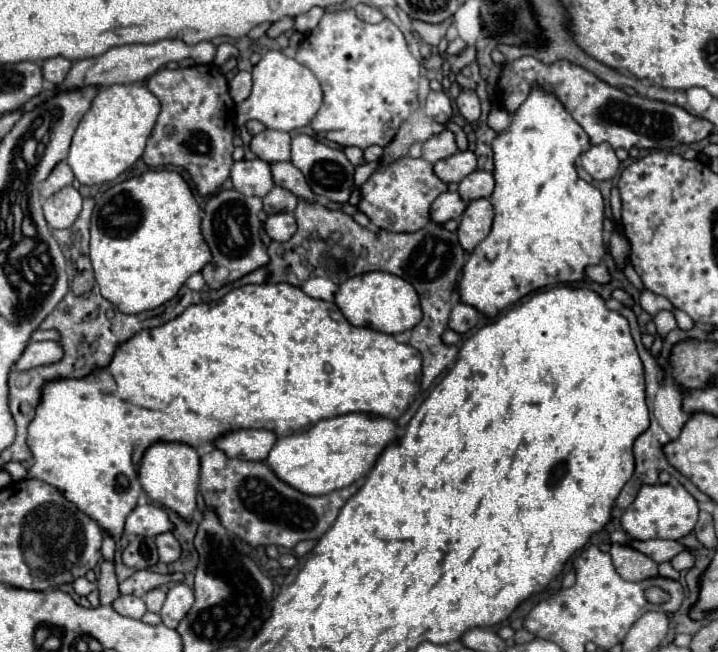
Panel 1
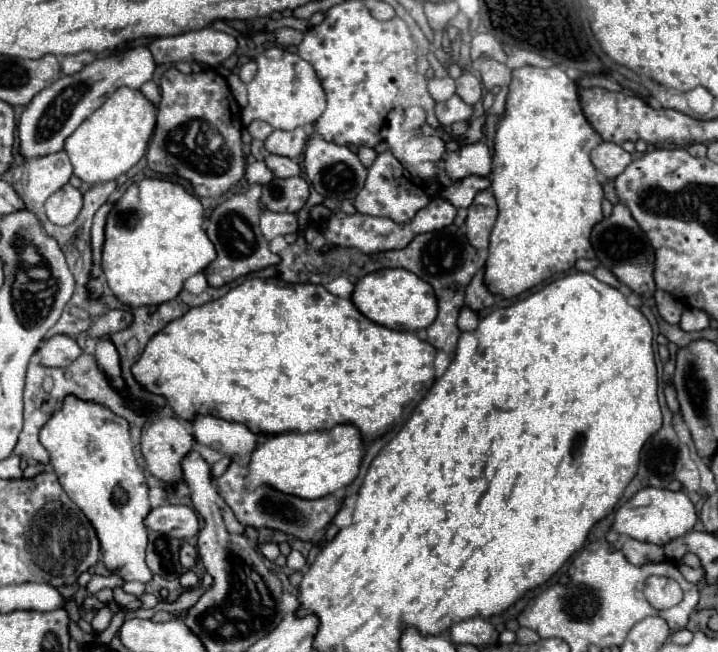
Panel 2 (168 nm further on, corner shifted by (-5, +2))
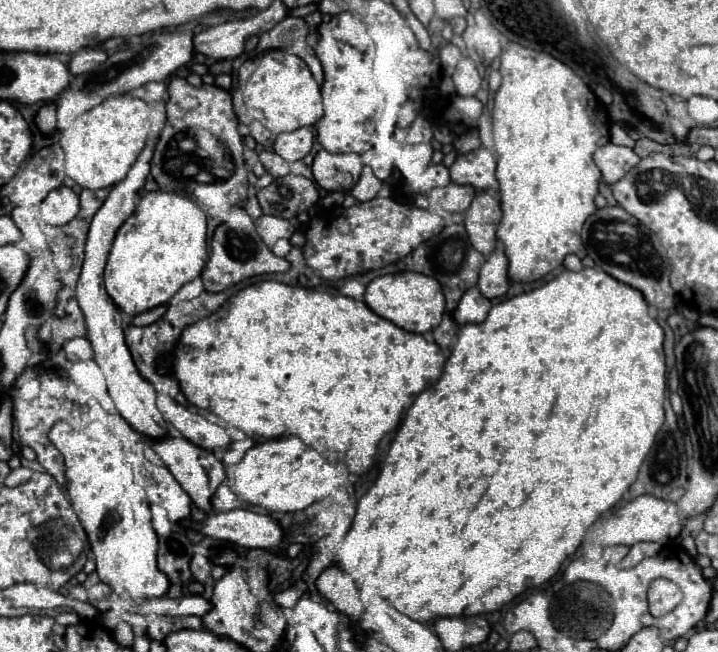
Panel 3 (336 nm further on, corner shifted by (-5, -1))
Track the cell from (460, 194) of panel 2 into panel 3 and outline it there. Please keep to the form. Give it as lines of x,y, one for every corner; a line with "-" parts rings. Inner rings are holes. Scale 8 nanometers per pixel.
450,182
444,188
434,188
430,192
430,200
448,212
466,212
474,194
476,194
474,186
468,186
468,184
460,186

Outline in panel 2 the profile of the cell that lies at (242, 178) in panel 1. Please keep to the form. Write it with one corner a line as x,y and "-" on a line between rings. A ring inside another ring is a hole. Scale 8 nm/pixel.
264,161
250,163
250,165
246,167
246,175
244,175
244,179
248,181
248,185
266,185
266,183
270,183
272,177
274,177
274,175
272,175
272,171
266,167

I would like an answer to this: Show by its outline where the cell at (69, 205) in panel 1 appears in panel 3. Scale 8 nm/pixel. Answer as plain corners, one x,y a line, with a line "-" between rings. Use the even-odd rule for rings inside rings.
60,186
44,198
42,220
50,226
64,226
78,214
78,210
80,204
74,190
68,186

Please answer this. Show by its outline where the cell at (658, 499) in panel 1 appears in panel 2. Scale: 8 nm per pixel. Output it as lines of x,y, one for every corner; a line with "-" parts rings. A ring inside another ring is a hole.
644,487
640,489
630,501
626,501
614,515
612,529
620,535
654,543
654,545
666,545
668,541
682,537
696,525
696,509
690,497
684,491
670,491
670,489
656,489
656,487

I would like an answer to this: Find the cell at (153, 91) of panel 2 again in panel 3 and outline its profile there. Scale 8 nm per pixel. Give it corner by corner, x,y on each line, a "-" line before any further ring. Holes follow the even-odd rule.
148,82
146,86
140,86
140,88
134,88
130,94
144,100
144,102
158,102
164,98
164,92
166,92
166,82

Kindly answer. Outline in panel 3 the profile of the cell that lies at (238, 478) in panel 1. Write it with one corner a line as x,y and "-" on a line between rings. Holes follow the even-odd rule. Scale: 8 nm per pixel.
224,482
220,484
220,488
216,490
216,494
212,496
212,508
218,510
218,512
224,512
224,510
234,510
234,508
246,508
248,504
242,502
232,490
230,486

